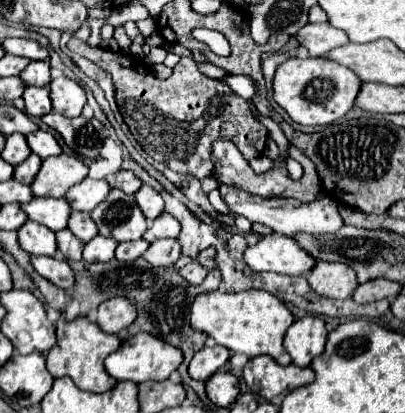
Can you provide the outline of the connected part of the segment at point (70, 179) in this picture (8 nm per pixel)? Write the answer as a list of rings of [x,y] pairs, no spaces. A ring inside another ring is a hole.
[[[59,154],[43,160],[43,166],[35,176],[31,188],[35,190],[35,196],[61,198],[67,194],[69,188],[73,188],[83,178],[87,178],[87,174],[89,168],[79,156]]]

